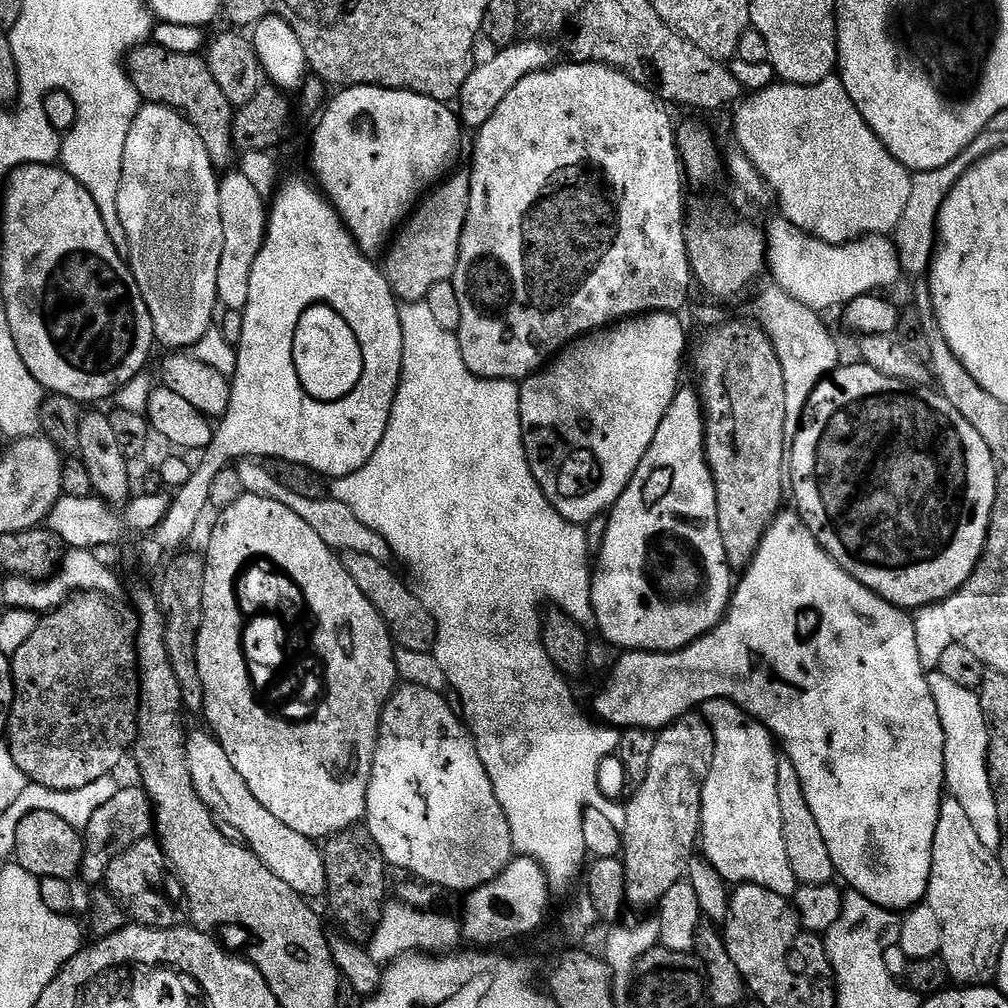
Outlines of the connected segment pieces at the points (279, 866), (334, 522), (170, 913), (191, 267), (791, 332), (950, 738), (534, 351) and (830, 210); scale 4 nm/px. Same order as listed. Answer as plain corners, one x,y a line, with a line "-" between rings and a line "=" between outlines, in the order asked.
211,731
196,732
187,737
186,751
188,754
188,769
190,778
194,782
194,790
202,798
206,807
212,811
221,825
233,828
233,833
241,832
243,843
252,849
257,856
286,886
290,886
299,896
313,898
323,897
328,891
328,878
326,876
326,862
321,845
317,841
298,834
298,830
290,830
290,826
278,822
254,794
250,794
250,786
242,782
242,774
234,770
234,762
222,750
=
244,462
239,465
240,477
247,495
261,496
282,502
282,506
294,510
294,514
298,514
298,518
302,518
302,522
306,522
306,526
310,526
310,530
314,530
314,534
318,534
318,538
322,538
322,542
326,542
326,546
330,546
337,554
346,552
370,554
370,558
378,558
385,562
393,559
394,555
386,538
382,538
382,534
370,530
370,526
366,526
366,522
362,522
358,518
358,514
354,514
354,510
350,510
350,506
342,506
342,502
331,498
315,500
314,498
302,498
298,494
290,494
290,490
286,490
286,486
282,486
282,482
278,482
271,467
263,468
260,464
263,463
=
149,838
134,842
130,850
122,850
114,862
110,862
104,875
106,890
128,911
135,923
145,928
179,928
185,923
186,912
183,907
175,908
164,893
164,875
170,872
170,865
164,859
164,850
159,839
=
145,103
137,111
134,126
130,126
130,138
126,138
126,158
122,160
122,182
118,190
118,211
122,225
126,228
126,235
130,242
130,254
127,261
131,267
134,278
138,282
138,290
150,310
150,318
156,327
155,336
159,345
166,345
170,350
190,350
200,344
202,338
213,331
212,319
216,316
216,308
220,304
218,294
218,268
222,266
222,210
218,208
218,194
220,193
220,180
217,169
212,163
210,154
206,150
206,142
194,130
194,126
185,116
167,108
164,104
=
763,281
759,288
760,302
755,319
772,339
774,350
782,362
786,378
786,434
791,438
800,428
800,419
804,417
804,407
812,391
820,385
825,376
841,367
840,348
817,309
798,302
773,281
=
935,670
929,671
927,678
944,731
944,783
947,791
951,799
962,802
986,850
996,852
1002,842
1002,830
998,822
998,802
988,773
988,720
979,695
966,690
966,686
958,686
946,678
946,674
=
557,63
540,72
526,74
526,78
522,78
522,82
518,82
506,98
502,98
498,110
494,110
494,114
490,114
488,121
475,133
476,149
472,152
470,167
470,202
460,239
458,266
451,281
454,290
458,290
458,302
462,309
458,333
462,358
469,370
483,380
523,382
545,367
571,341
621,320
643,316
645,312
679,313
692,288
694,292
692,263
688,261
684,238
686,173
678,147
678,128
672,125
668,117
669,109
665,101
647,84
634,82
634,78
611,68
609,64
567,63
=
829,78
817,84
785,84
777,82
768,88
763,88
761,92
753,92
745,95
739,101
735,109
736,121
732,128
736,131
736,140
739,151
745,152
754,162
754,166
762,174
762,178
767,182
769,189
774,193
774,200
780,203
783,219
789,220
796,228
802,229
809,236
827,244
849,244
851,240
860,240
864,236
883,236
895,233
898,222
902,218
902,210
906,210
906,202
910,199
910,186
912,185
913,173
899,164
893,156
888,153
888,148
870,130
868,123
862,118
858,106
846,94
846,86
838,78

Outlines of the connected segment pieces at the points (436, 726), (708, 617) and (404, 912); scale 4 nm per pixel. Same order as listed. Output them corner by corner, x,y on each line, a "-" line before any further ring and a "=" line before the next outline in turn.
404,684
397,687
388,700
388,705
384,707
384,713
380,719
380,737
376,739
376,753
372,763
370,786
368,787
366,826
370,830
370,834
374,834
374,842
378,842
385,860
393,869
401,868
402,871
408,872
404,874
409,877
425,884
434,884
440,890
449,888
450,891
461,892
461,894
473,892
475,888
481,888
490,882
494,882
494,878
498,878
512,863
514,849
512,835
510,834
510,822
494,794
494,786
486,774
486,766
478,754
476,742
472,739
472,733
467,723
448,705
447,699
441,693
426,690
422,686
=
681,387
674,402
670,402
670,410
666,410
666,418
662,418
662,426
658,426
658,434
654,434
654,442
650,442
650,450
646,450
646,458
642,458
634,478
628,483
618,502
610,509
610,515
607,517
608,529
604,532
604,545
600,548
600,565
595,565
592,577
592,605
596,611
598,632
604,635
601,637
607,643
617,649
678,652
687,644
702,639
714,625
719,624
732,602
734,573
732,567
728,565
726,546
722,546
722,530
718,530
718,494
704,453
704,426
704,405
700,402
699,391
695,387
=
398,898
385,904
382,922
378,922
378,930
370,941
370,951
374,962
387,966
393,960
413,954
448,954
461,947
462,924
459,919
451,920
437,910
415,908
403,904

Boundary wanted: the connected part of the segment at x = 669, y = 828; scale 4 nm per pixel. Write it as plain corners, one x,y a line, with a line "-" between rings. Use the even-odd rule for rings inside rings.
689,714
683,720
659,729
654,742
654,755
650,758
650,770
646,782
635,789
632,801
627,801
626,826
622,830
622,859
626,870
627,903
636,908
659,905
670,886
681,883
692,864
692,855
697,855
702,814
702,792
712,763
714,762
714,734
708,721
700,714

